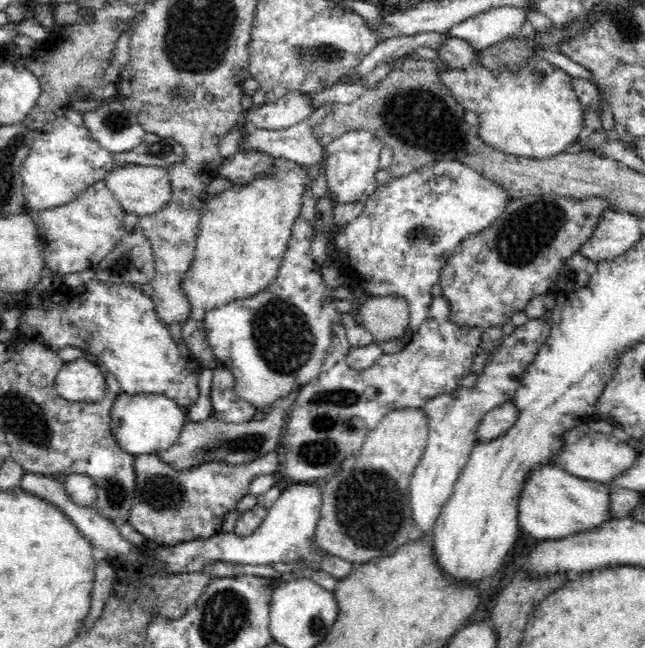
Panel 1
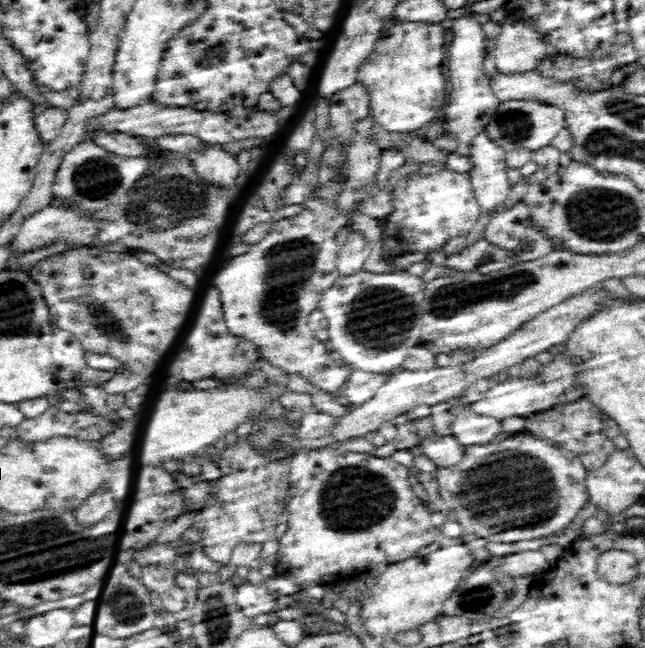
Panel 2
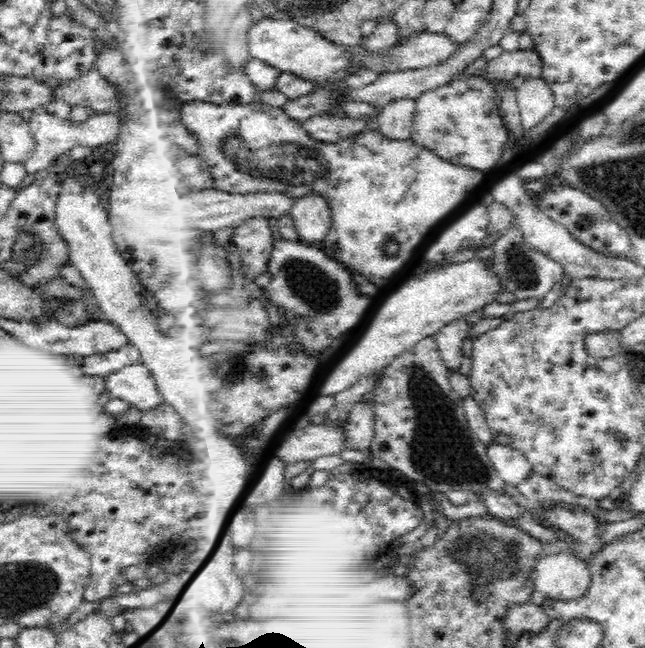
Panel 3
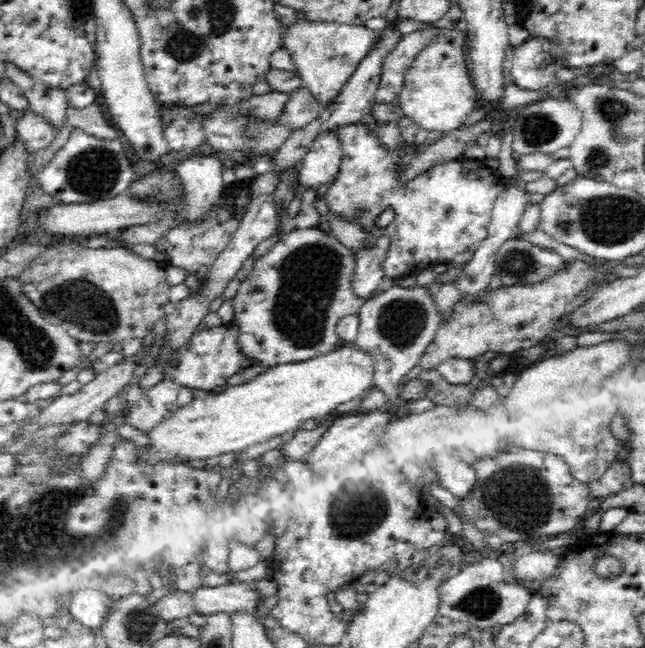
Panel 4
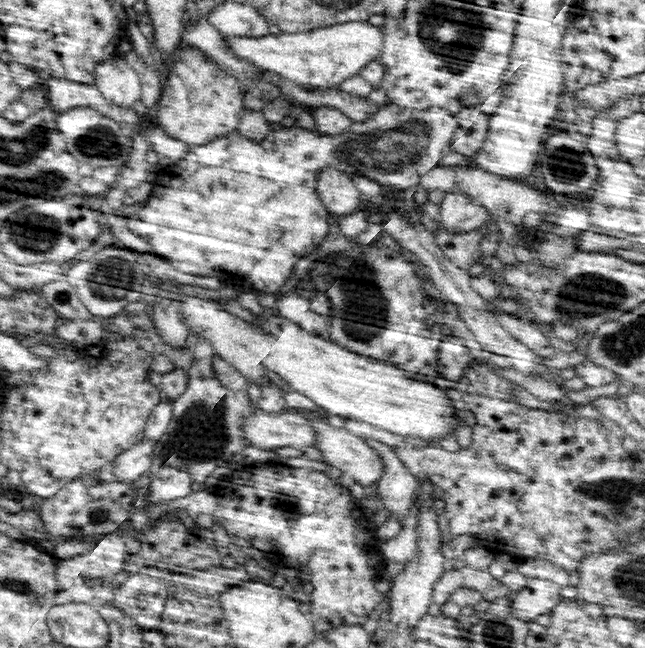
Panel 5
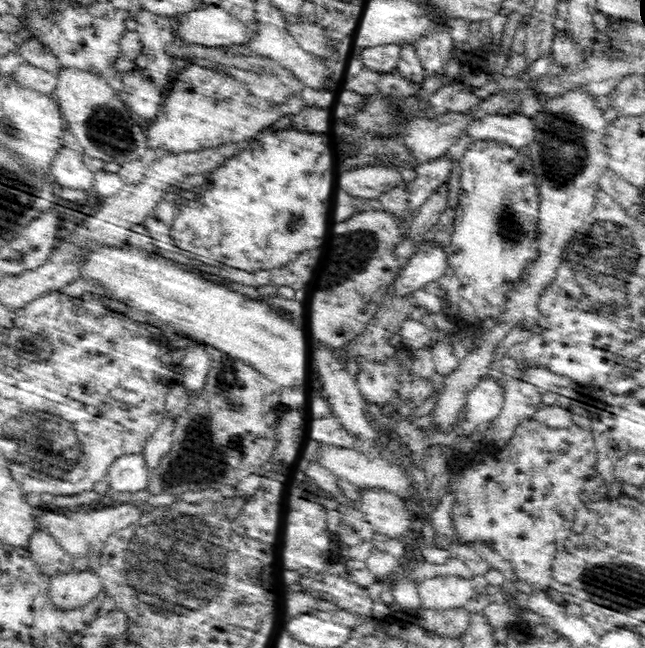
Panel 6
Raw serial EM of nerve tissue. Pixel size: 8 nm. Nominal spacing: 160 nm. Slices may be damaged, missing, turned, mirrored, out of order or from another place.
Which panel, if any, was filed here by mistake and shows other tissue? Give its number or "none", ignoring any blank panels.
1

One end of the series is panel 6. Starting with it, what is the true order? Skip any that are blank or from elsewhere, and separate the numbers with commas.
6, 3, 5, 4, 2

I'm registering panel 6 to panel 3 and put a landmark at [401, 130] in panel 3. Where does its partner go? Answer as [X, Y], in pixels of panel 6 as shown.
[274, 114]

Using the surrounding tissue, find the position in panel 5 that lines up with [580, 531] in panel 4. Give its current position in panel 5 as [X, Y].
[49, 536]

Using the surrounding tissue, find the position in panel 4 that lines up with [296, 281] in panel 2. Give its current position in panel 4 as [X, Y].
[323, 285]

